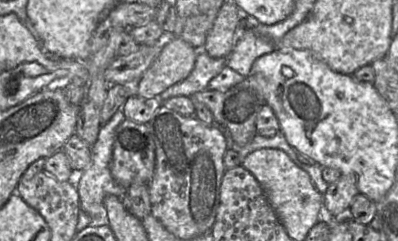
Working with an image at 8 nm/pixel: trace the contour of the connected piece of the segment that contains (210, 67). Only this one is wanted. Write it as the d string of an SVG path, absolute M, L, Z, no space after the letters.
M198 49L195 66L190 75L163 91L159 99L163 102L175 96L188 96L208 88L209 82L226 66L227 57L213 58L206 51Z

